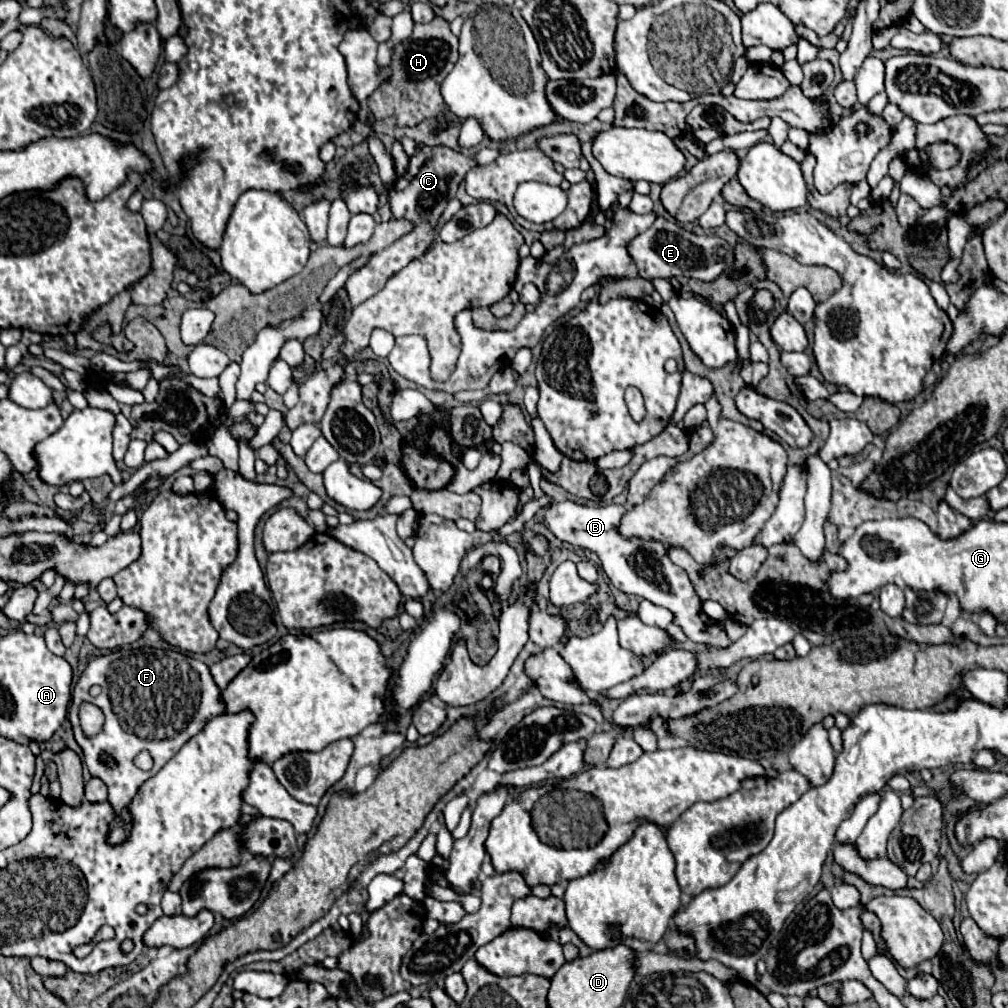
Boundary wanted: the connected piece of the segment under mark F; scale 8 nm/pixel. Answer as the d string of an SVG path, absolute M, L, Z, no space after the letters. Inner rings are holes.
M133 647L101 655L87 665L73 687L69 719L75 739L83 749L83 759L89 773L99 777L109 789L107 801L115 811L115 819L107 831L109 845L123 845L129 839L133 825L129 805L137 795L137 787L153 777L193 735L207 725L207 721L223 711L225 701L221 701L221 689L217 689L209 667L185 653L173 649ZM93 685L101 687L97 697L89 697L89 689ZM85 701L97 705L105 715L105 725L95 737L87 737L79 725L79 705ZM143 749L147 749L155 761L151 771L141 771L133 763L135 755ZM101 755L111 757L115 765L107 765Z

